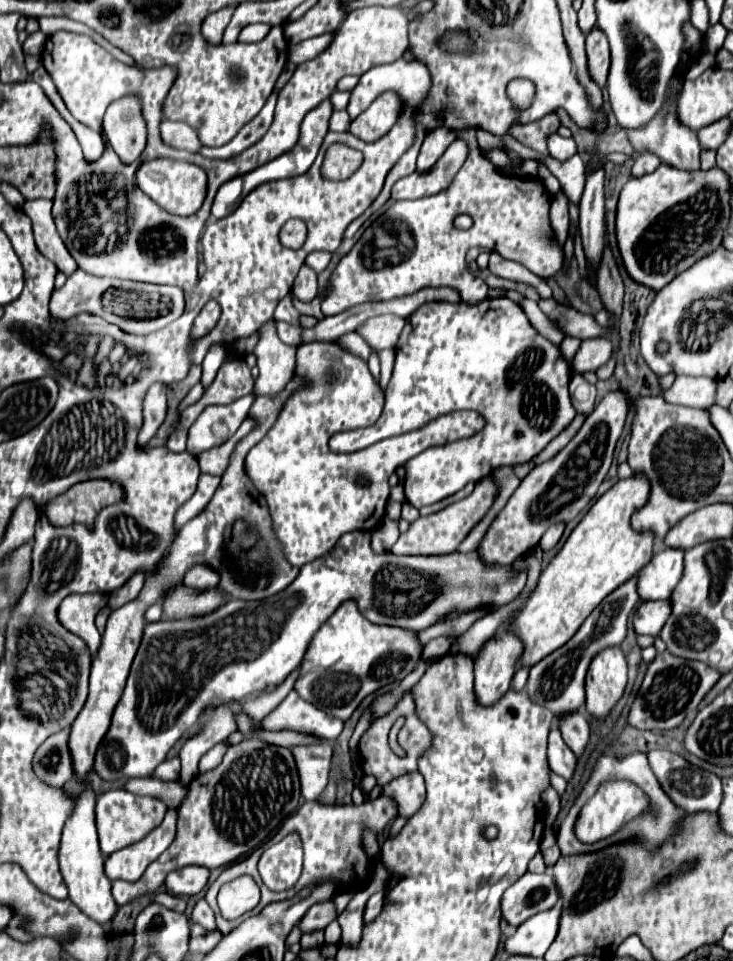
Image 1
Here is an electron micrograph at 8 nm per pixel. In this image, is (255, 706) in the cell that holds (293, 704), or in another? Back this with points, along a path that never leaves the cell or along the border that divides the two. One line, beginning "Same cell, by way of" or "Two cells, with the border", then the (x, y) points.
Two cells, with the border (261, 720), (264, 719), (264, 717), (267, 717), (270, 713), (272, 713), (272, 711), (276, 709), (276, 707), (288, 696), (288, 693), (294, 688)

